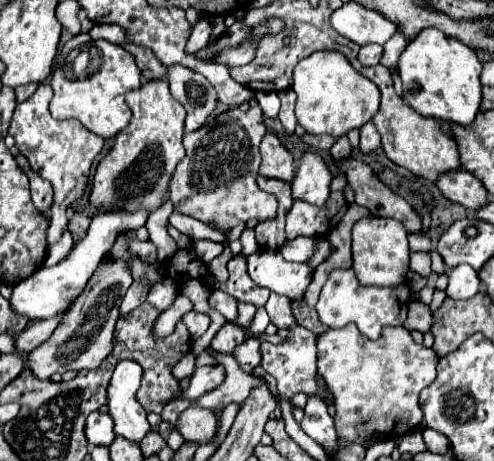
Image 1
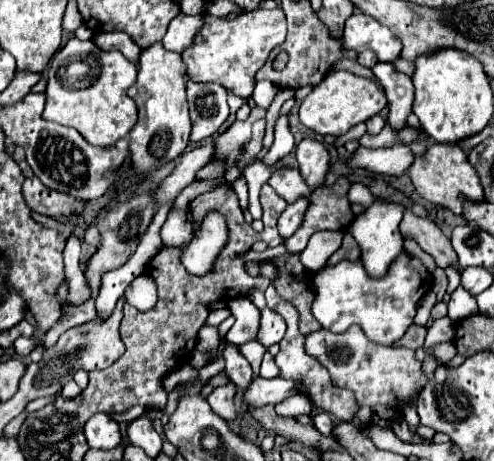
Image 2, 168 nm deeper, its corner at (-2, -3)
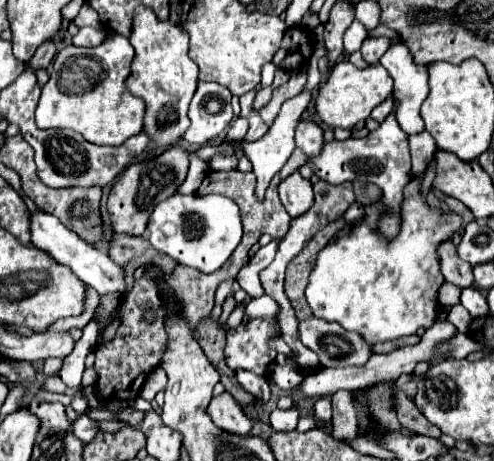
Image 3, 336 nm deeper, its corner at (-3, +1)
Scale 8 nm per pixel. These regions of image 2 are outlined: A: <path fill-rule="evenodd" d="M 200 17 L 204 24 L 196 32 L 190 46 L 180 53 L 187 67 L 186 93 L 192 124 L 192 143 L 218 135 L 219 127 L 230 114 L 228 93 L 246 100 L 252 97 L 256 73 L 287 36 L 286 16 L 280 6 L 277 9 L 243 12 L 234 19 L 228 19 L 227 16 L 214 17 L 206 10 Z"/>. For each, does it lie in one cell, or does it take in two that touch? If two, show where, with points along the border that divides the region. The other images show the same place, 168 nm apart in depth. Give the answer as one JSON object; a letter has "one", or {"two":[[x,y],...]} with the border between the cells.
{"A":{"two":[[188,80],[218,82],[228,92]]}}

